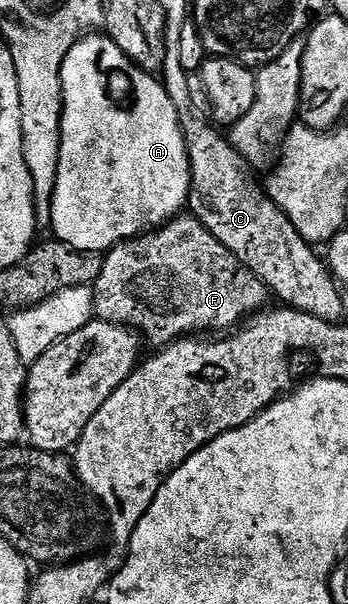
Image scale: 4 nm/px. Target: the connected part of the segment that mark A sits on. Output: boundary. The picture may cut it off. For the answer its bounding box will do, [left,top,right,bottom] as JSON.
[48,34,193,254]

